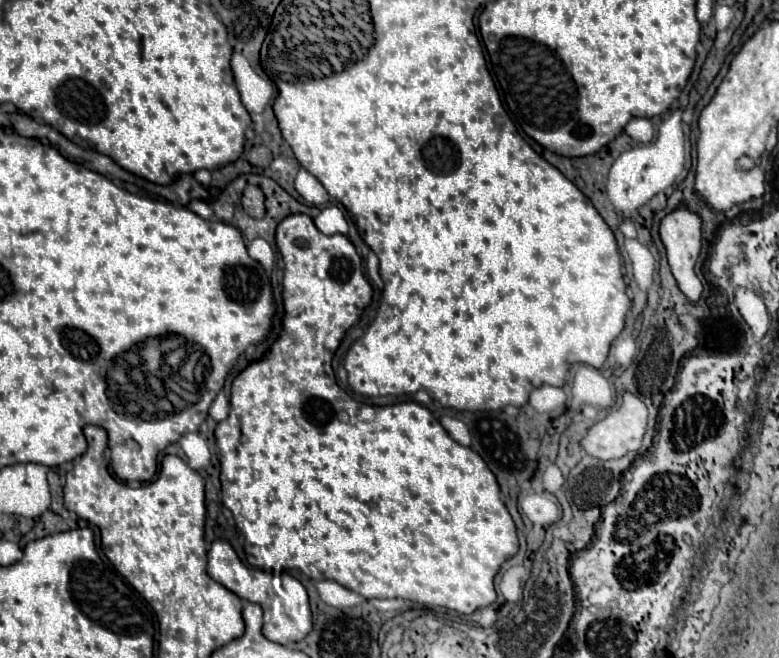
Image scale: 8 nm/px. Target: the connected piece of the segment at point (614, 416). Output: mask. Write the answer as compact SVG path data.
M624 392L620 408L610 412L604 420L590 426L588 434L582 438L582 448L600 460L620 458L620 456L632 452L632 450L638 450L642 446L642 438L646 432L646 420L648 420L648 410L644 408L644 402L636 394Z

